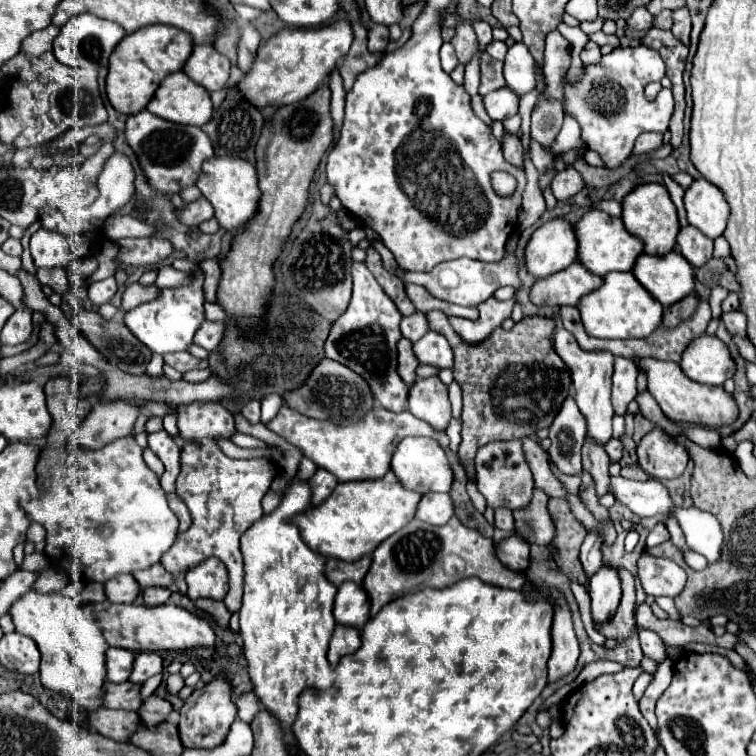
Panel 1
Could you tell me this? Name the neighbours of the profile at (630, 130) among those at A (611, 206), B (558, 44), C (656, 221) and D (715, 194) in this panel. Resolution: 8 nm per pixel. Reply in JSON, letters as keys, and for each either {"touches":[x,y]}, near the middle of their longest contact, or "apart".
{"A":"apart","B":{"touches":[562,87]},"C":"apart","D":"apart"}

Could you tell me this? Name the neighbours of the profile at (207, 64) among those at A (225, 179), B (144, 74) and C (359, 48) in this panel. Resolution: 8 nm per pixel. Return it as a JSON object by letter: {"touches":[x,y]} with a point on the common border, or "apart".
{"A":"apart","B":{"touches":[188,58]},"C":"apart"}

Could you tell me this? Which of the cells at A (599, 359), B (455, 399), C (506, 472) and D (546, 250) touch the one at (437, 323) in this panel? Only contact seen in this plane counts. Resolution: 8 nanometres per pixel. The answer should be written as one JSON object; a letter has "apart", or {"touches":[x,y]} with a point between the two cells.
{"A":{"touches":[563,362]},"B":{"touches":[461,396]},"C":{"touches":[485,445]},"D":"apart"}

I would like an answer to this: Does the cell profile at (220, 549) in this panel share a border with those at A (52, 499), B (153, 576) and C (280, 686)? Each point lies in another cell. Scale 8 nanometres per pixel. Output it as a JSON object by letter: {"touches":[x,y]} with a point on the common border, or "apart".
{"A":{"touches":[169,548]},"B":{"touches":[169,573]},"C":{"touches":[243,561]}}

